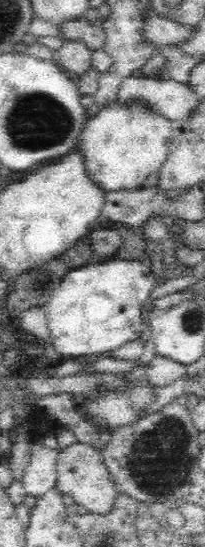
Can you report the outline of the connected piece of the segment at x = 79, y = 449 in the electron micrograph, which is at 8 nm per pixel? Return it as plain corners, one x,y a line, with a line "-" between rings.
76,439
66,441
63,452
59,452
56,461
55,486
64,494
70,493
80,505
85,506
91,513
109,515
119,506
120,488
112,478
111,472
104,464
97,448

